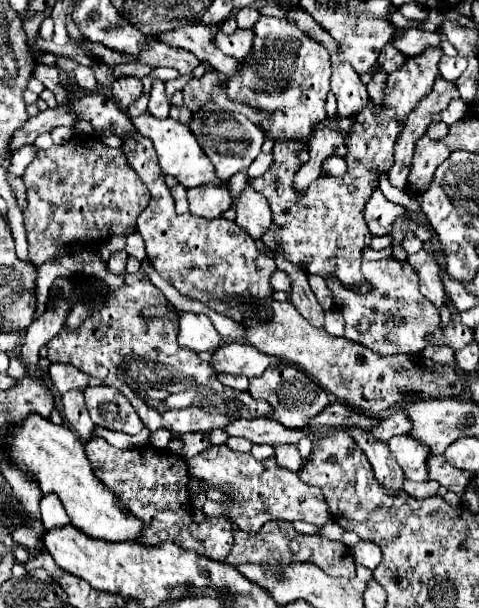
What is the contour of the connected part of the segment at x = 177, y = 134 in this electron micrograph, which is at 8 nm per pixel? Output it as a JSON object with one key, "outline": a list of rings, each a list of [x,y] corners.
{"outline":[[[148,111],[142,113],[142,115],[138,115],[138,117],[132,119],[132,121],[136,121],[134,125],[136,125],[136,129],[140,131],[140,135],[152,139],[154,149],[156,149],[156,153],[158,153],[158,161],[160,161],[162,171],[164,171],[166,175],[174,175],[174,177],[178,179],[178,183],[182,183],[186,189],[196,187],[196,185],[200,185],[200,183],[228,185],[226,181],[220,181],[220,179],[216,177],[210,159],[208,159],[208,157],[204,155],[204,151],[200,149],[198,141],[194,139],[194,135],[192,135],[190,129],[188,129],[188,125],[178,123],[178,121],[174,121],[172,117],[156,119],[156,117],[148,115]]]}

